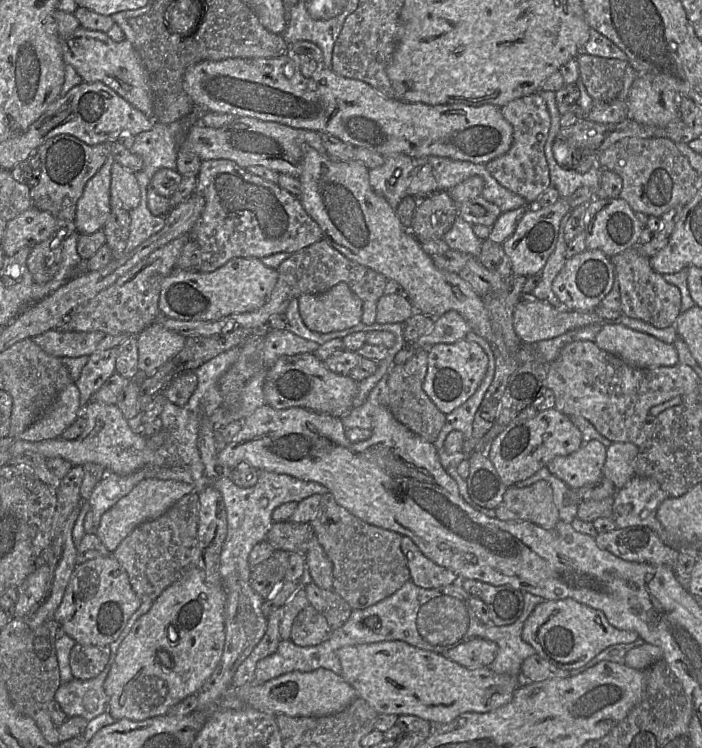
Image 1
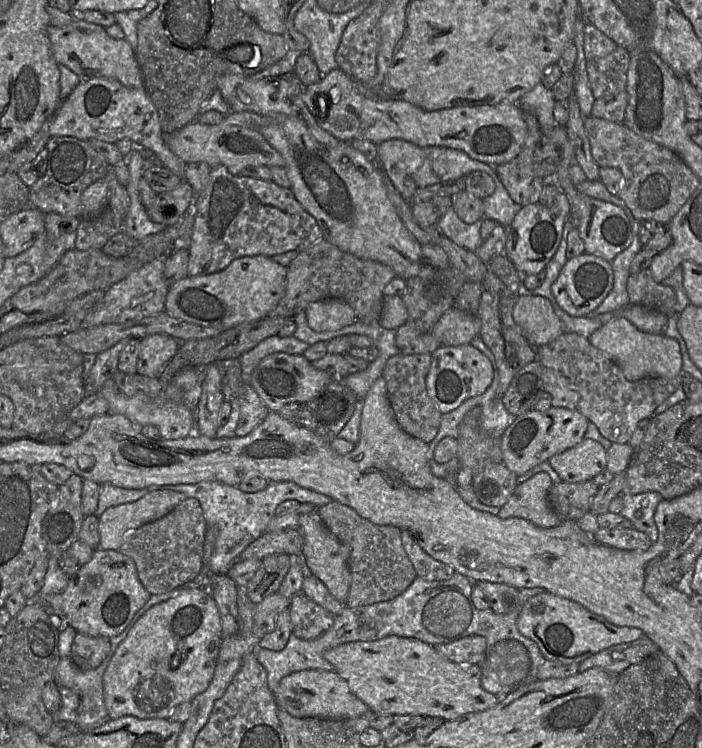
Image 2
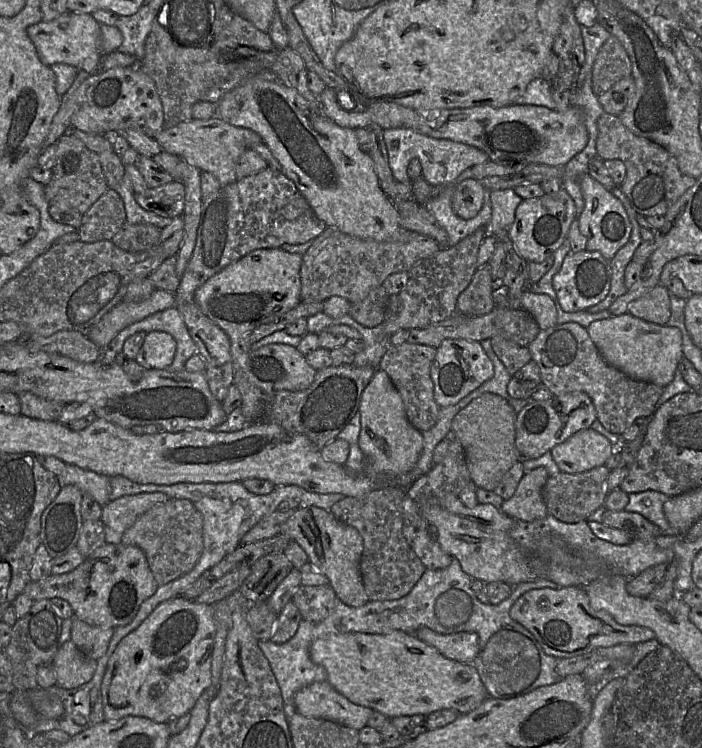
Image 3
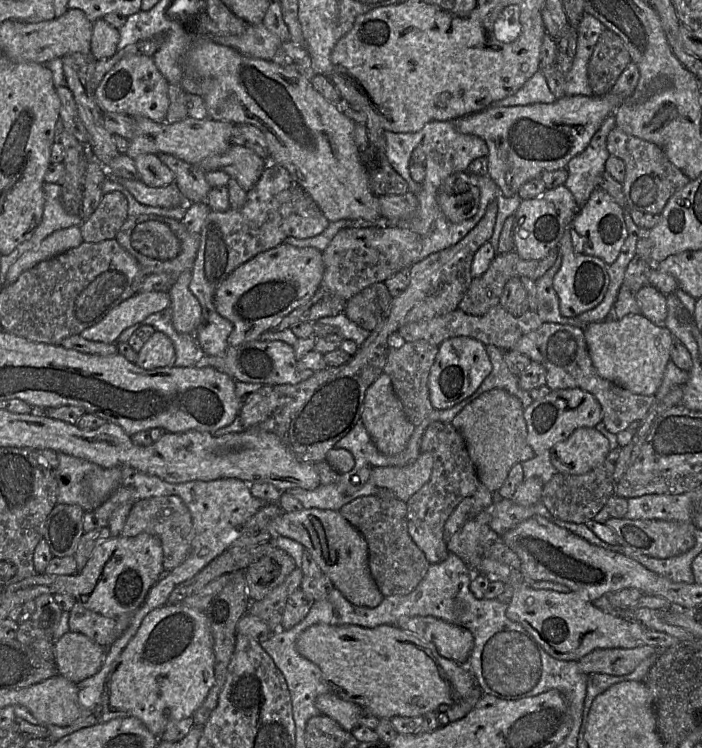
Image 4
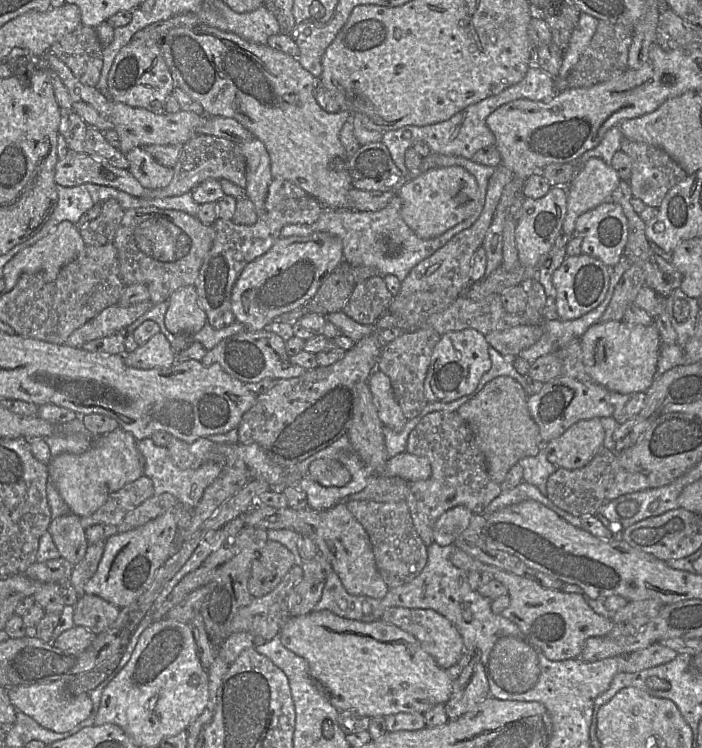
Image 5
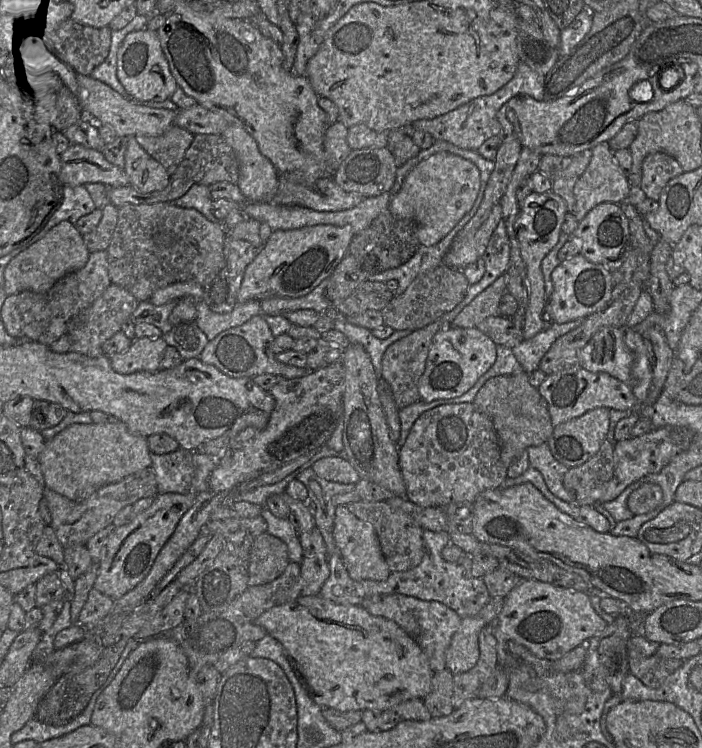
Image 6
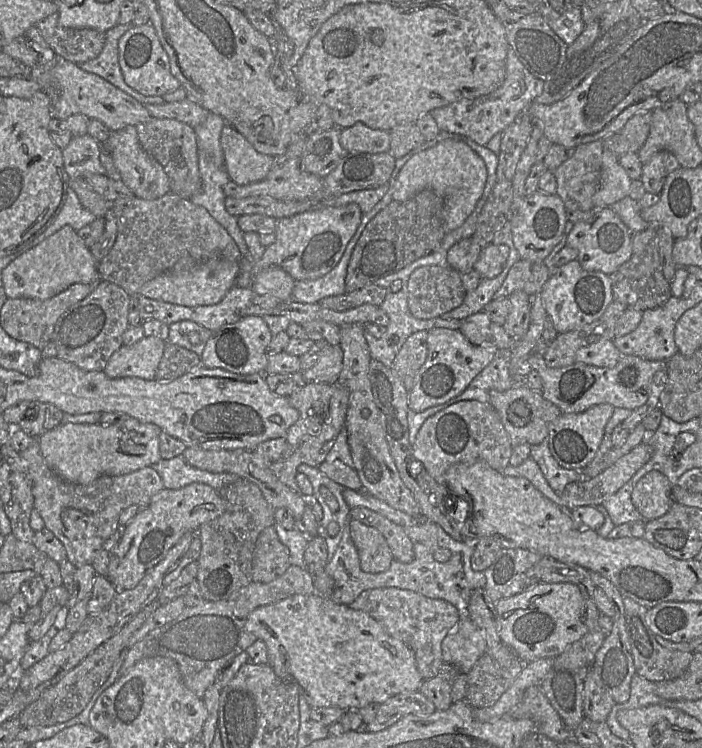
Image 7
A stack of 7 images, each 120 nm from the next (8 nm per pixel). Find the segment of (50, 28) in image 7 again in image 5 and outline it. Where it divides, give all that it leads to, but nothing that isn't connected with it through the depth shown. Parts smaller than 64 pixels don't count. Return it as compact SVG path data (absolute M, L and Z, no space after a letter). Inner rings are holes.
M80 25L55 42L52 52L84 85L95 87L103 67L103 46L95 28Z

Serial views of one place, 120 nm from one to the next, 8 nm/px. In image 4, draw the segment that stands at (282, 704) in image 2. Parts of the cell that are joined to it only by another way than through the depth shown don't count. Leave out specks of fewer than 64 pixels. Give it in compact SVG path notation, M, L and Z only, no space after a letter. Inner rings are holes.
M332 692L318 696L315 705L322 715L332 718L346 731L351 732L359 727L363 712L359 705L345 701Z

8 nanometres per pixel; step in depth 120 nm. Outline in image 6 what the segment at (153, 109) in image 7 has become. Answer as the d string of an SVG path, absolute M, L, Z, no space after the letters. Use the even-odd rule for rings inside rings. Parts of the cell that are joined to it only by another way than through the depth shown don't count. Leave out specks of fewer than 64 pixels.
M198 104L178 109L174 124L196 134L222 134L229 122L220 114Z

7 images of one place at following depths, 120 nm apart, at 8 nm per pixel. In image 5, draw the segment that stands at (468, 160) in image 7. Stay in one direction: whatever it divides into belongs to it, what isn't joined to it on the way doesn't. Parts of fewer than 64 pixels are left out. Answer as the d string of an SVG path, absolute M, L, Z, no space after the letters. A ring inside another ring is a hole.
M461 166L429 169L409 179L399 190L401 216L422 239L431 239L468 219L476 210L479 189L475 177Z

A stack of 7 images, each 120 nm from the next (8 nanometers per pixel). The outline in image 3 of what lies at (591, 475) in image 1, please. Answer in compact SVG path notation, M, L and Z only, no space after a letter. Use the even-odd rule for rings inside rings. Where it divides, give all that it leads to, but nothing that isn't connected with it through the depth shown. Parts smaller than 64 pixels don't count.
M588 428L556 445L551 454L560 471L582 473L605 465L612 454L612 444L605 436Z

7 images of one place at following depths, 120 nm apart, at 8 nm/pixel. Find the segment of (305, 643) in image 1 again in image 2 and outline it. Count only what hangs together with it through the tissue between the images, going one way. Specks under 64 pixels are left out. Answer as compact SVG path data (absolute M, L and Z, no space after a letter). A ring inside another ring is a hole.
M302 592L292 597L288 609L292 634L303 640L318 638L334 624L335 616Z

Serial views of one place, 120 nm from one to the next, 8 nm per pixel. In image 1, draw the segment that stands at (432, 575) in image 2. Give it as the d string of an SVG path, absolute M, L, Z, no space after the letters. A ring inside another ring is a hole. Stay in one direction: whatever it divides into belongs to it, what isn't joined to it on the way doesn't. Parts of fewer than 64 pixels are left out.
M403 535L401 549L407 559L411 580L423 588L436 588L460 580L453 570L426 557L413 540Z

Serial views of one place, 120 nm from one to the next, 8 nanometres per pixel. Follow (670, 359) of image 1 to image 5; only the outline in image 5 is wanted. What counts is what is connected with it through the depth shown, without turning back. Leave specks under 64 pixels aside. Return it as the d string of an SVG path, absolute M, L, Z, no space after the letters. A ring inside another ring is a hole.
M609 320L591 325L580 338L582 360L586 372L592 380L603 385L611 392L620 394L646 392L652 385L657 373L661 339L655 324L629 324L621 321Z

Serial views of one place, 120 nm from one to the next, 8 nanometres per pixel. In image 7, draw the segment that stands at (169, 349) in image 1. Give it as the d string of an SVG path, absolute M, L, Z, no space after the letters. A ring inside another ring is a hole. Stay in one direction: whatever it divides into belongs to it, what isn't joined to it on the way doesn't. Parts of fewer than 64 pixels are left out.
M144 336L132 345L122 345L109 358L104 373L109 378L156 378L166 342L154 336Z

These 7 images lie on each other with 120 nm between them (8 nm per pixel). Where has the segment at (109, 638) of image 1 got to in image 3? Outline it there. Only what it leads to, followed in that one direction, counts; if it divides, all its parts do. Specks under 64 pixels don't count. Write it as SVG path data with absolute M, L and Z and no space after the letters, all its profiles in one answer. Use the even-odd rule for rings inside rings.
M105 542L74 570L29 581L23 593L32 600L59 597L70 604L74 616L87 624L115 628L128 624L135 617L142 602L157 587L145 554L139 547Z

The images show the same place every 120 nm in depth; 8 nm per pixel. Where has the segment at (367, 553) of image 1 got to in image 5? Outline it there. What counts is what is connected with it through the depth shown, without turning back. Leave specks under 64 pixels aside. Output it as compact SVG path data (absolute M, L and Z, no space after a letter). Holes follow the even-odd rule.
M351 500L346 506L368 533L377 570L390 589L412 581L423 571L428 562L428 547L414 527L406 501Z

